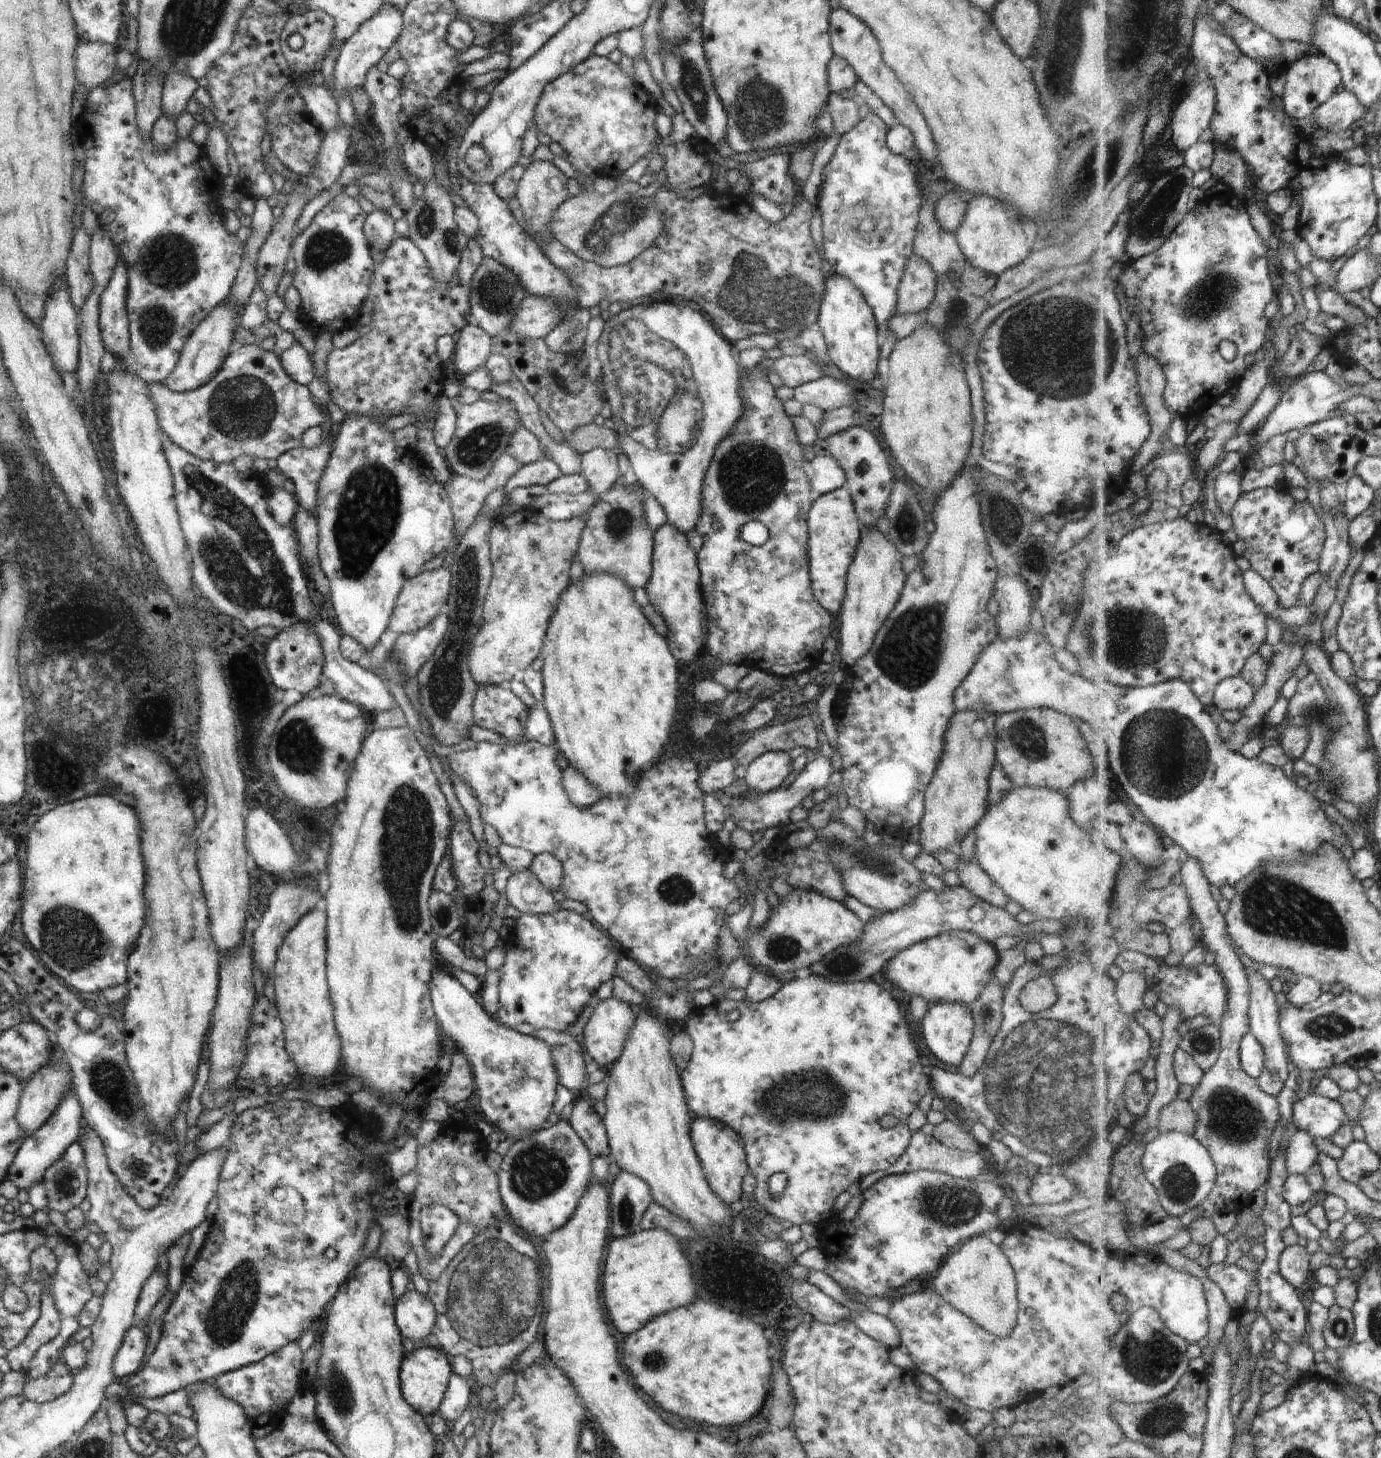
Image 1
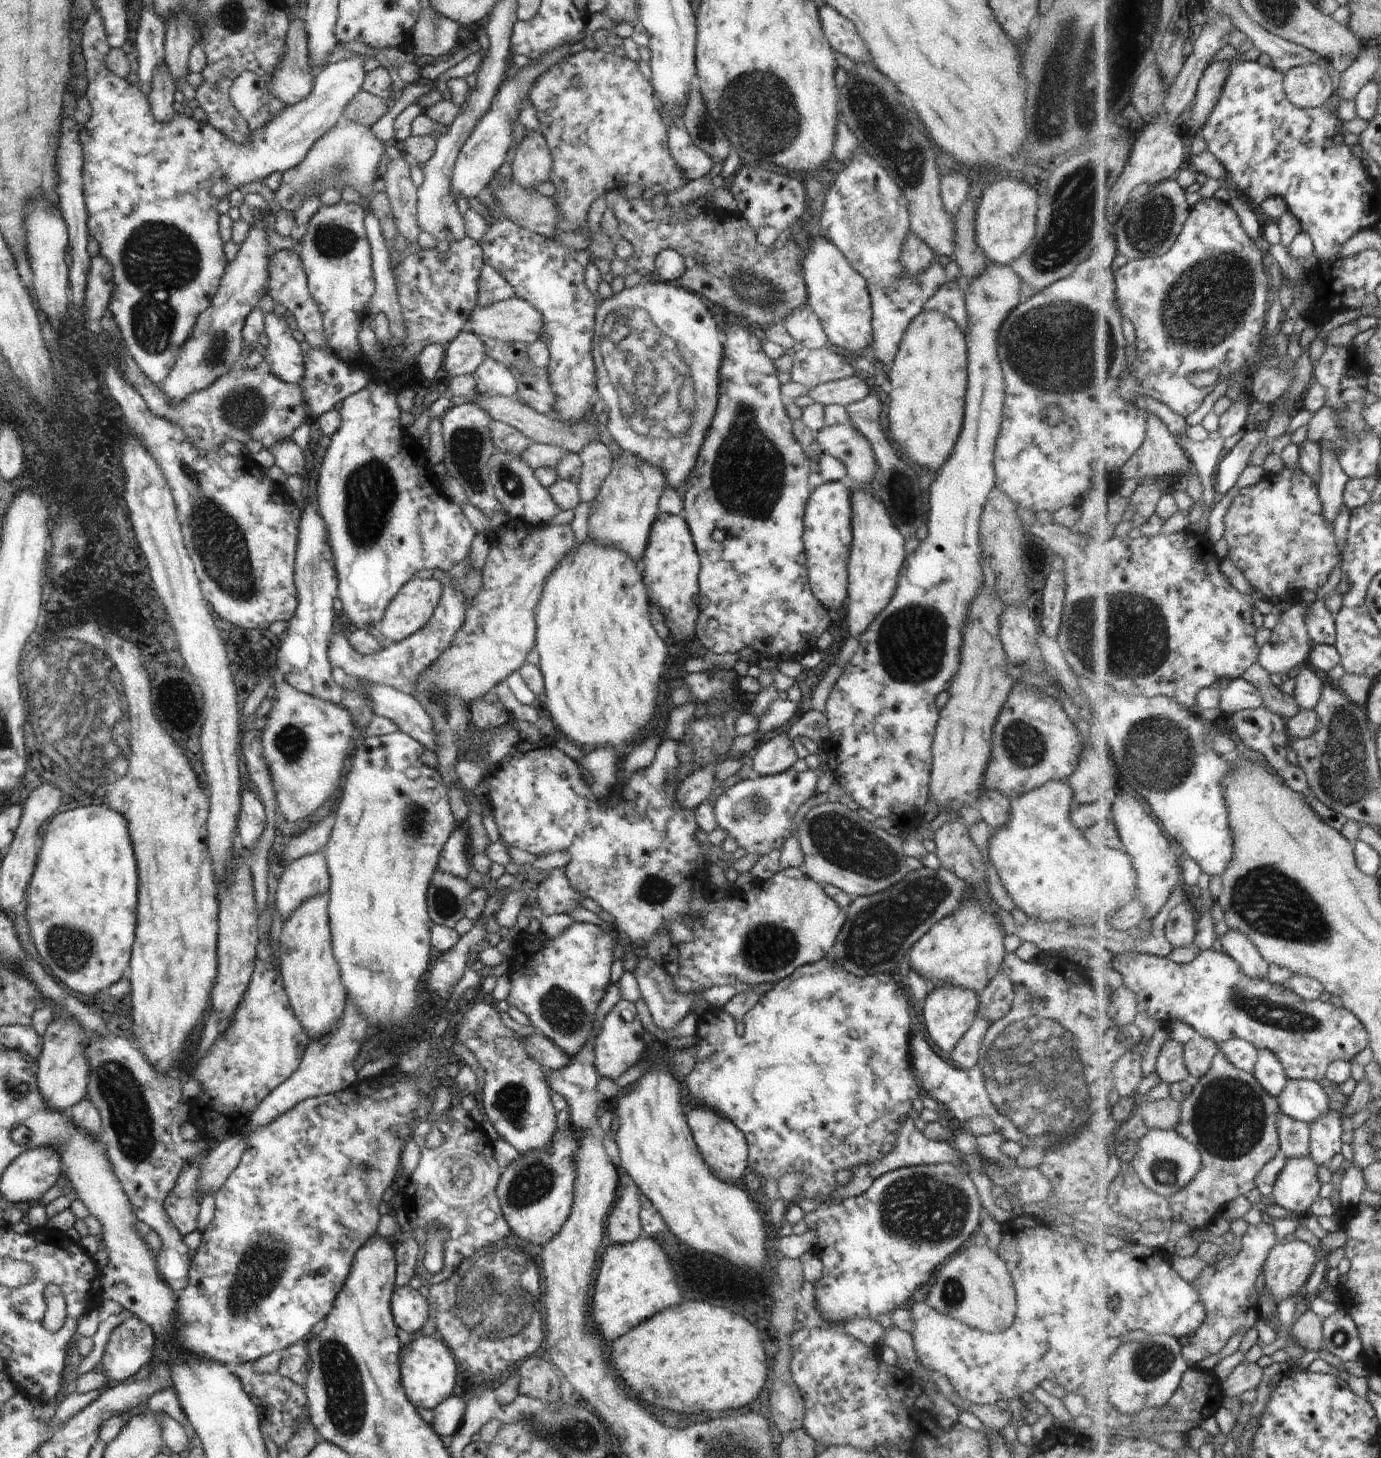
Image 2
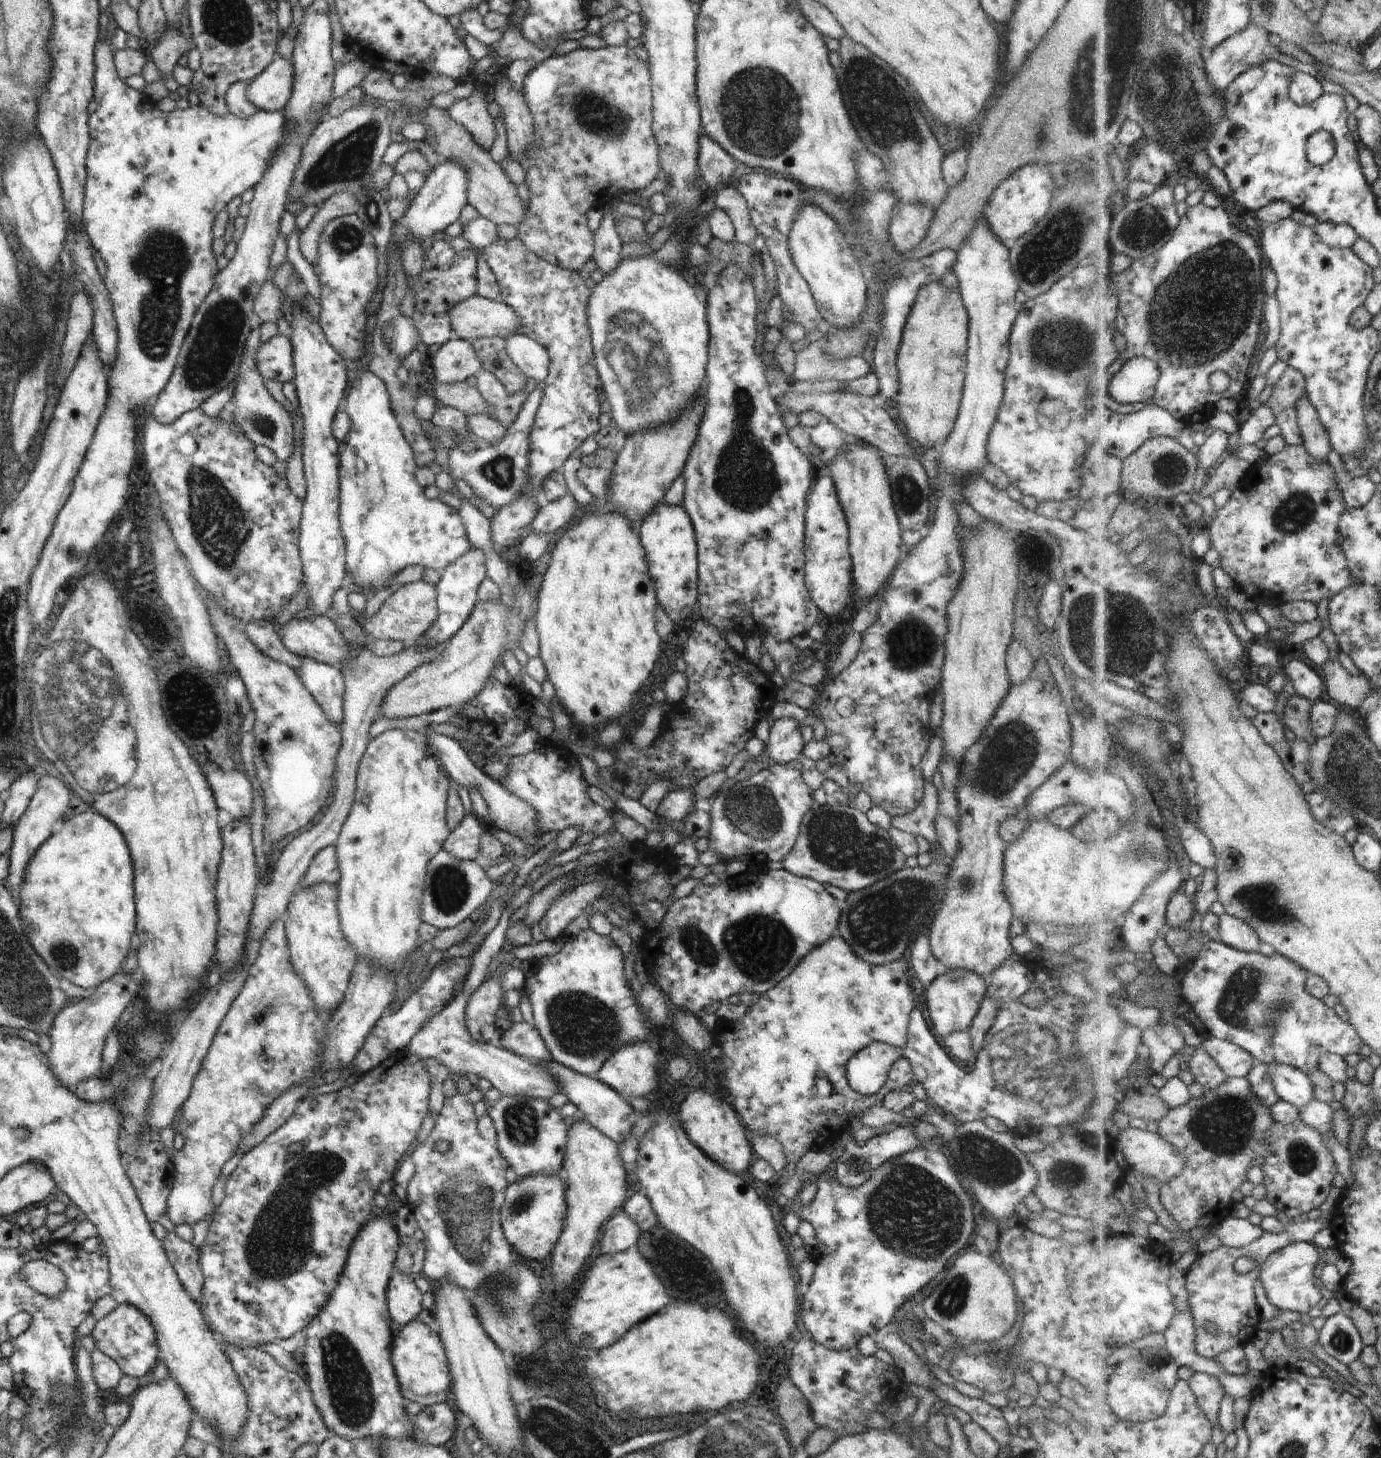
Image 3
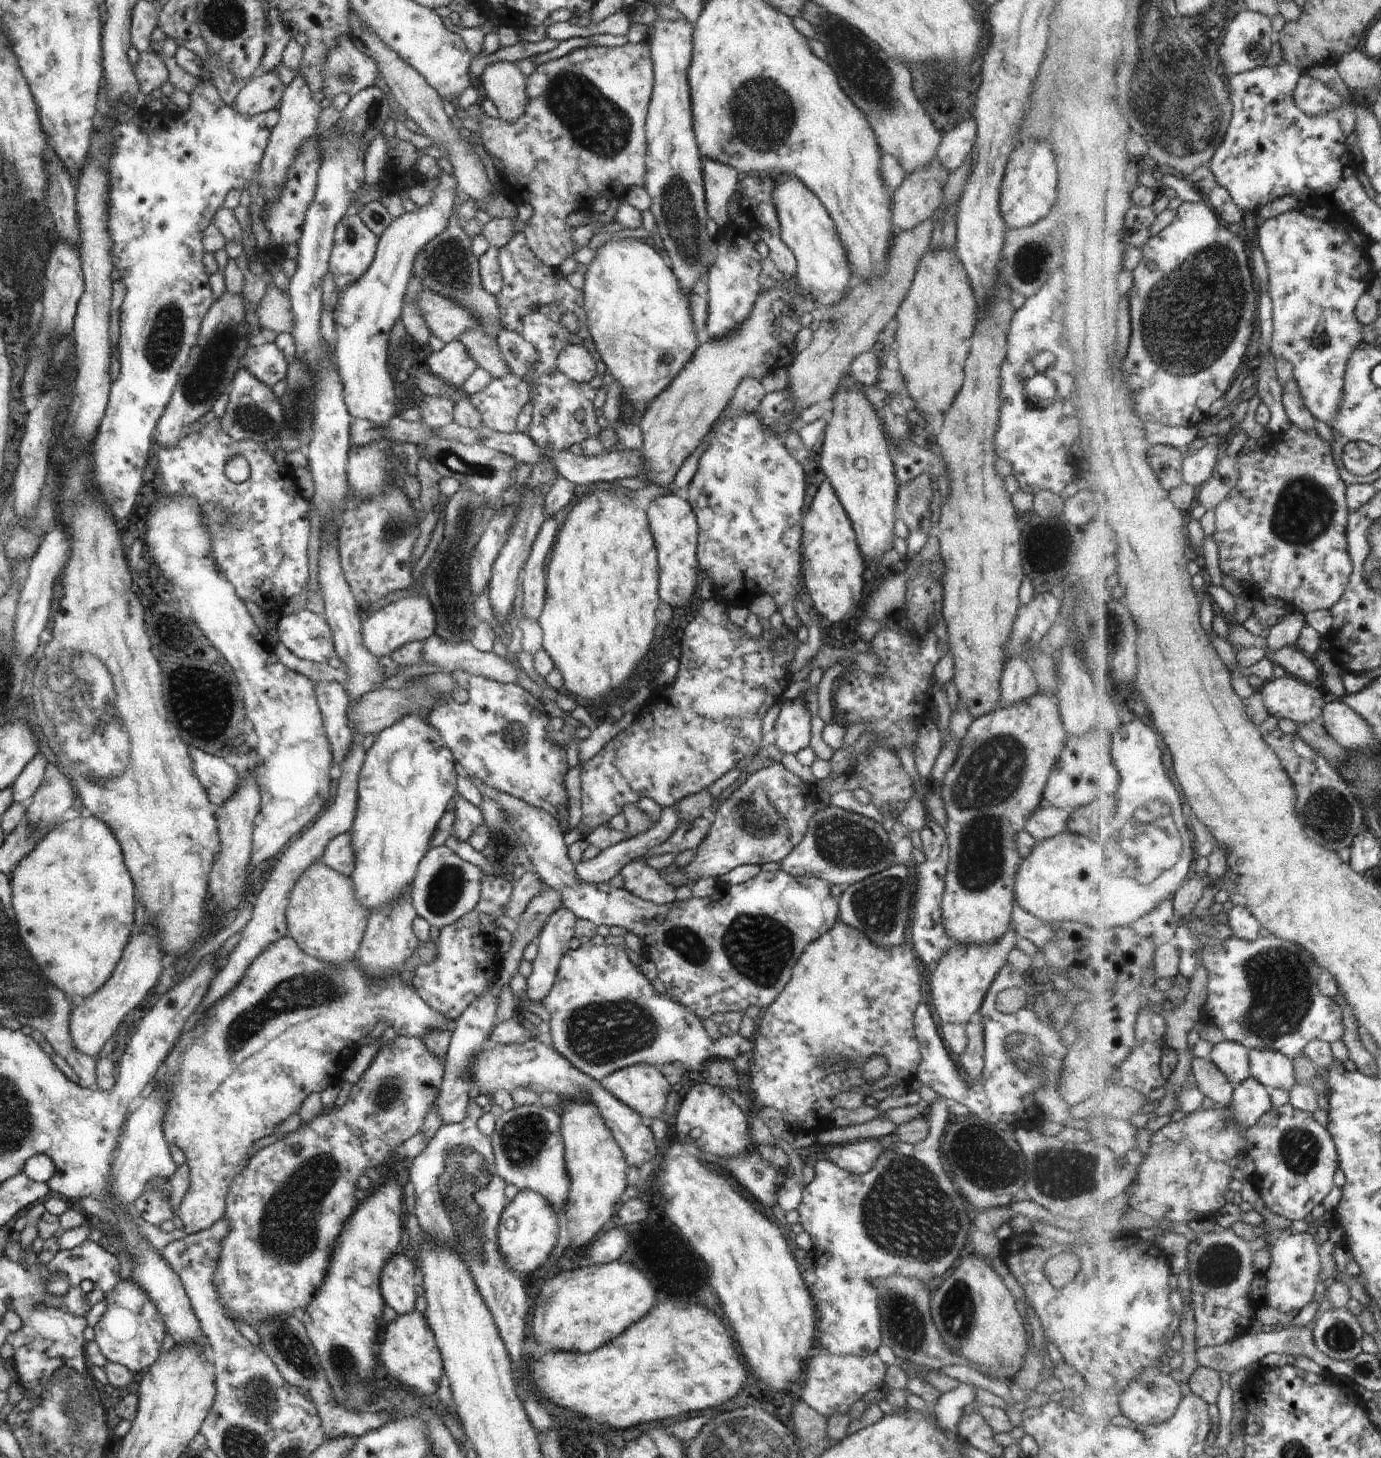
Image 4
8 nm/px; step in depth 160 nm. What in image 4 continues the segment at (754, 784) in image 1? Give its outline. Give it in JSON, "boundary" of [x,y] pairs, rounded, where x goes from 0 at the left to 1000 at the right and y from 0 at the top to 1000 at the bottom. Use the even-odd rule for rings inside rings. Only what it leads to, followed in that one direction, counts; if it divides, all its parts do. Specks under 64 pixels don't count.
{"boundary":[[[581,479],[567,479],[566,487],[562,493],[560,510],[567,517],[576,517],[586,512],[587,490],[585,482]]]}

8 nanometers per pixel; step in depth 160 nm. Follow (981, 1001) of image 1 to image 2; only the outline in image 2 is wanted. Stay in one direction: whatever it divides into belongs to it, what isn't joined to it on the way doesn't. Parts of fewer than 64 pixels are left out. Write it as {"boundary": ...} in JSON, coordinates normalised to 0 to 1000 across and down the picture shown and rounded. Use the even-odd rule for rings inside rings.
{"boundary":[[[708,698],[689,720],[689,727],[698,734],[702,734],[708,730],[711,722],[710,717],[713,715],[713,709],[718,702]]]}

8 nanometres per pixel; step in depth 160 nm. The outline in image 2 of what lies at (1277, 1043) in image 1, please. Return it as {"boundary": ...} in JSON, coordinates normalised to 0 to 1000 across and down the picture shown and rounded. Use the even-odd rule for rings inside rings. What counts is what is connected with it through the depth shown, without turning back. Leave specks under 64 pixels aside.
{"boundary":[[[886,636],[884,645],[886,652],[897,658],[900,666],[908,671],[918,671],[920,660],[904,641],[899,638]],[[919,720],[913,721],[909,737],[913,744],[925,754],[931,748],[934,740],[928,728]]]}

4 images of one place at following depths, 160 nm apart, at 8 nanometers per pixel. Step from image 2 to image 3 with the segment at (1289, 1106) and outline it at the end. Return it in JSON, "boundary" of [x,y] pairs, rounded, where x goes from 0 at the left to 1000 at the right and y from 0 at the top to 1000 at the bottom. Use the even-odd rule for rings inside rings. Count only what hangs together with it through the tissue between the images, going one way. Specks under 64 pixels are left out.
{"boundary":[[[921,729],[919,730],[919,735],[927,753],[934,755],[941,761],[944,761],[945,757],[953,754],[951,743],[948,737],[942,733],[930,729]]]}

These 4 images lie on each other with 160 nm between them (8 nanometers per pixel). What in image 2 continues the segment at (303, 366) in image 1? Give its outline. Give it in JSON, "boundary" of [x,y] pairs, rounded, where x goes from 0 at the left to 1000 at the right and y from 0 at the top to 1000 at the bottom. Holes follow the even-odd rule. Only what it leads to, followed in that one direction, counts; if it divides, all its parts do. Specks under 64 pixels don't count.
{"boundary":[[[198,214],[192,215],[192,228],[195,237],[190,246],[195,255],[207,263],[216,264],[219,259],[220,241],[211,231],[207,217],[200,217]]]}

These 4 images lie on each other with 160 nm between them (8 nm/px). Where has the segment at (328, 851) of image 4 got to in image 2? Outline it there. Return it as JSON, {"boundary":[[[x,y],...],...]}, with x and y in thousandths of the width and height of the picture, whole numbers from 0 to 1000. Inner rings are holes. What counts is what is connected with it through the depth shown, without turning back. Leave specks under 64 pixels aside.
{"boundary":[[[233,584],[219,587],[209,593],[201,604],[201,609],[199,612],[199,621],[203,627],[204,632],[217,620],[219,620],[219,617],[229,615],[230,612],[238,612],[239,604],[237,590]]]}

